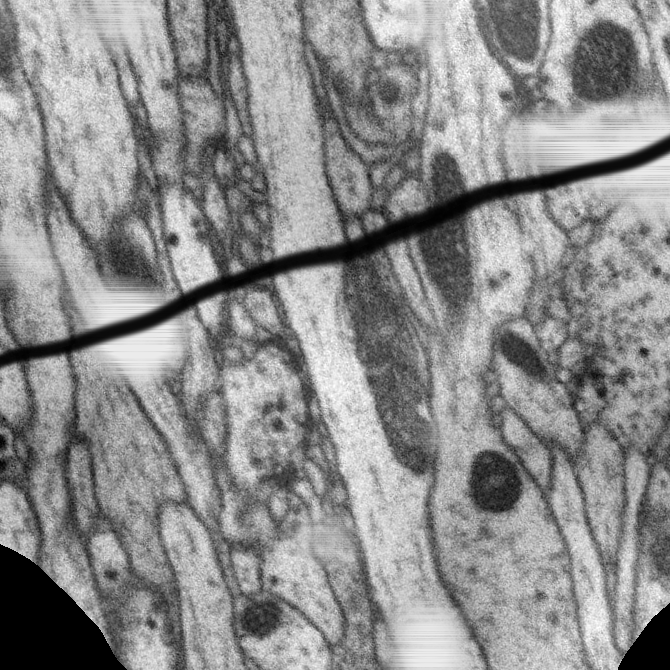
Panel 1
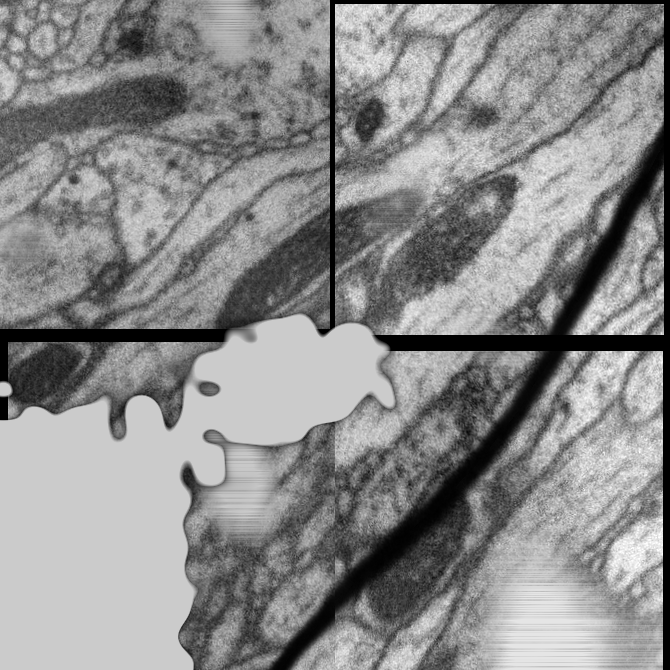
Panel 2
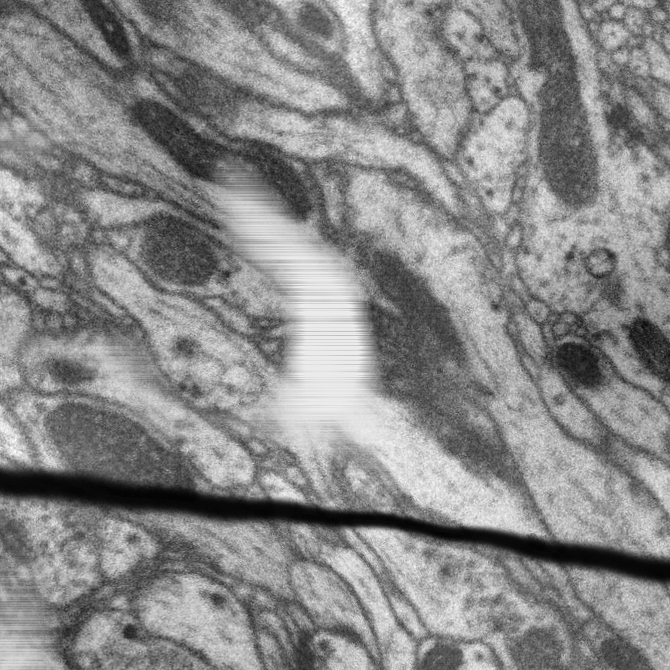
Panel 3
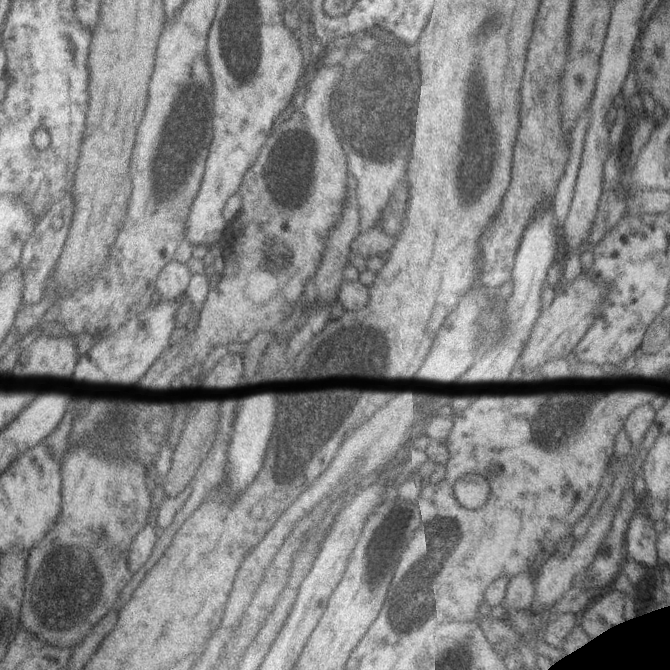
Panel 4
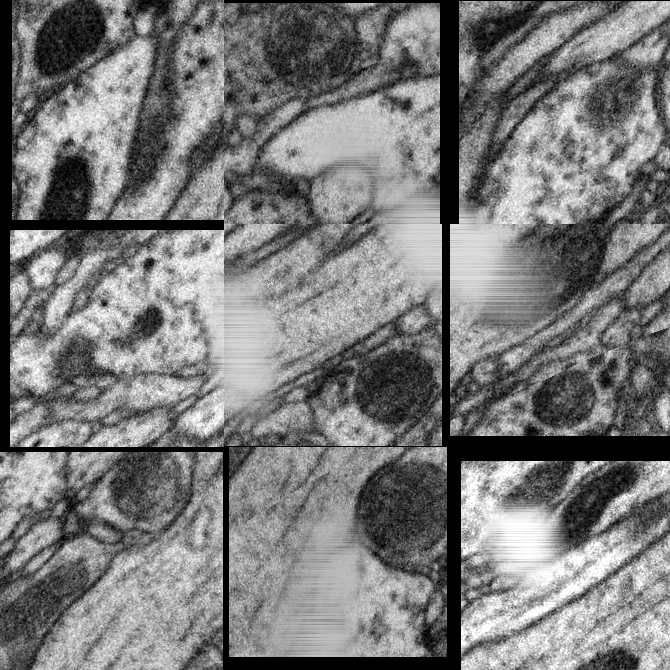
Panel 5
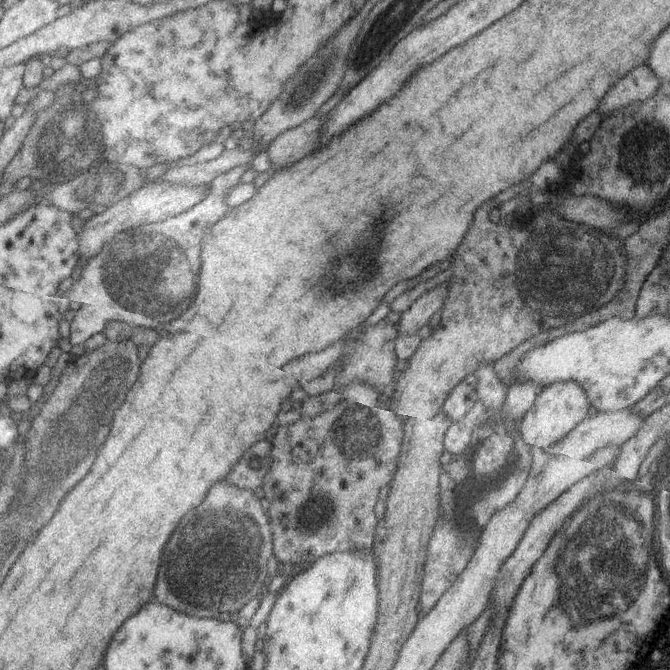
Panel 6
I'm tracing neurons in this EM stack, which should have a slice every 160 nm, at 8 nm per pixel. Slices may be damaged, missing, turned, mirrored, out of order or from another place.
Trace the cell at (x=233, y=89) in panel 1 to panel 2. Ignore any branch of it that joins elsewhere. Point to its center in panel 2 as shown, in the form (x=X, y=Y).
(x=333, y=507)

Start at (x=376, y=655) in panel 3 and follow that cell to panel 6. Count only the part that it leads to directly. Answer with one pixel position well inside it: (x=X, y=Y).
(x=561, y=406)

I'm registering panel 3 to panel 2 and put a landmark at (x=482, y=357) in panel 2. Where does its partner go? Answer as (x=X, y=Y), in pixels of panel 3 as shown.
(x=355, y=462)

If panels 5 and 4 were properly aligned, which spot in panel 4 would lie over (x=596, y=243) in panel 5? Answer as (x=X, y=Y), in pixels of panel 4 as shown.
(x=287, y=405)

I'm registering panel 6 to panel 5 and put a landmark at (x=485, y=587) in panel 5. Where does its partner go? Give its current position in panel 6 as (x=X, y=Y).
(x=268, y=145)

